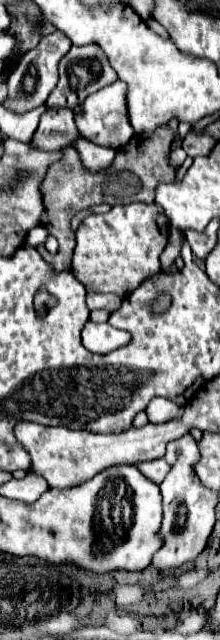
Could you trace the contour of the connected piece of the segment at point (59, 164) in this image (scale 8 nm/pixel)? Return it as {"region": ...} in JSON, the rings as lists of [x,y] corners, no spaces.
{"region":[[[170,127],[156,129],[156,133],[144,133],[144,135],[134,135],[124,149],[116,155],[116,161],[110,169],[104,173],[88,173],[82,169],[78,153],[68,147],[60,149],[60,159],[54,161],[48,167],[48,173],[42,181],[42,201],[44,201],[44,213],[40,217],[40,225],[50,231],[60,243],[58,253],[56,253],[56,265],[52,267],[56,271],[70,269],[72,261],[72,251],[74,251],[74,233],[70,231],[70,219],[74,213],[98,205],[98,203],[110,203],[110,205],[124,205],[124,203],[154,203],[154,189],[160,181],[174,181],[178,167],[170,163],[170,143],[176,137],[176,133],[170,131]]]}

